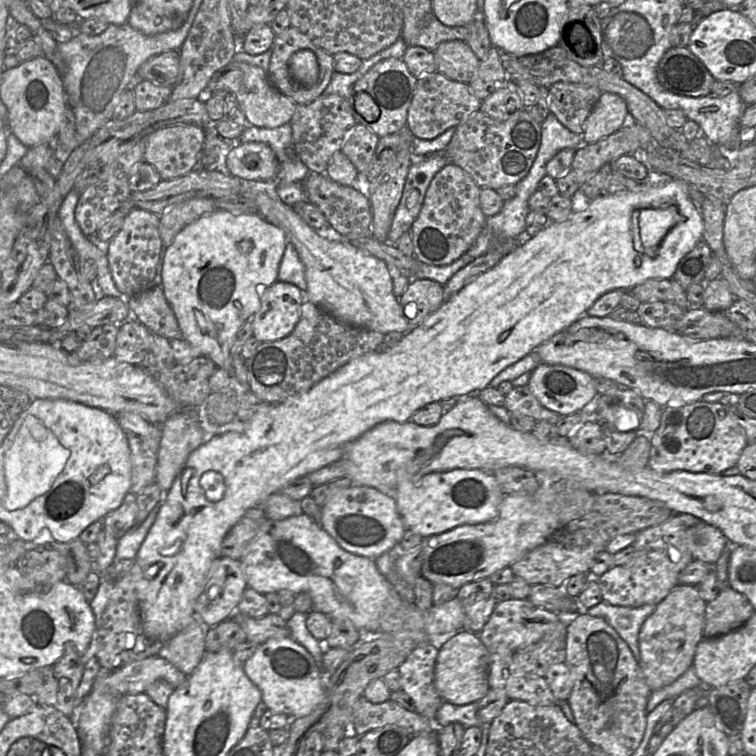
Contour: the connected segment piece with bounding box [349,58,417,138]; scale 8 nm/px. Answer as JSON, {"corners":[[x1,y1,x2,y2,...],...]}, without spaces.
{"corners":[[388,58,375,64,363,77,361,77,352,89,352,95,349,98,351,112,363,117,354,110,354,95,359,92,367,92,376,102,380,109,380,116,375,122,366,122,364,119,363,126,369,128,378,135,379,138,393,134,407,125,408,109,412,102,415,92,417,78,411,74,403,59]]}

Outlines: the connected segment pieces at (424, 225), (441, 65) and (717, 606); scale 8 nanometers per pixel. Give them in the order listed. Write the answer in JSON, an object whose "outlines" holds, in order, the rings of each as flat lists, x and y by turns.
{"outlines":[[[448,163,436,173,410,229,414,257,419,262,448,265,468,251,486,225,486,216,480,206,480,189,466,171,453,163]],[[463,40,444,41,433,51,437,72,454,81,470,83,480,60]],[[729,586,722,588,717,597,705,608,703,638,730,633,741,627,752,615,749,600]]]}

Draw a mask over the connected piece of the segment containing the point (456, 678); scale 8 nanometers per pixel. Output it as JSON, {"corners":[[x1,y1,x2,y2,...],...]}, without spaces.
{"corners":[[460,630,439,648,437,655,434,685,444,702,466,705,478,702,489,691,488,655,479,634]]}

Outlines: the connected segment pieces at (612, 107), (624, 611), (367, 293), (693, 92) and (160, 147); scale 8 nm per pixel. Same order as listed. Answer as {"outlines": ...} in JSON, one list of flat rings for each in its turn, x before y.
{"outlines":[[[603,92,586,119,583,141,595,143,620,130,628,121,625,100,618,94]],[[605,601,585,609,586,614,603,618,626,642,636,661,639,660,638,635,643,622,654,612,656,605,639,607,613,606]],[[241,180,240,196,254,204,267,222,282,229,287,242,293,244,305,268,306,300,316,304,336,319,360,328,386,334,407,333,411,325,402,314,399,298,393,293,392,277,387,264,349,241,332,241,320,236,308,226,293,208,274,200,264,191,256,189,258,181]],[[671,47,665,52,657,67,657,79,668,91,690,97,710,95,715,81,687,47]],[[194,125,160,128,145,136,144,161,159,174,161,180,182,177,197,168,205,130]]]}

